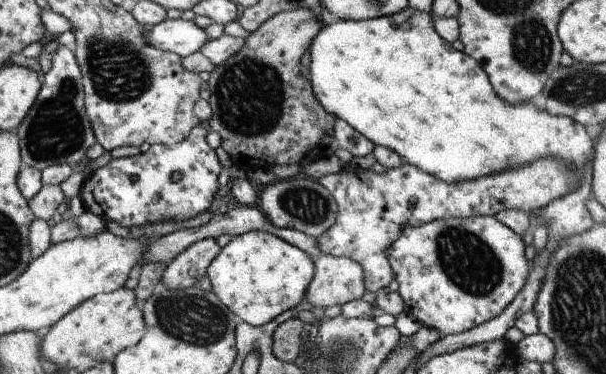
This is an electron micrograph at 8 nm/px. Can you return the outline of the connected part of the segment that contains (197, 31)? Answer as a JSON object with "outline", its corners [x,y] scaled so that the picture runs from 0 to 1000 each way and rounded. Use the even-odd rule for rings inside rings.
{"outline":[[[281,51],[236,78],[236,99],[243,120],[252,120],[262,136],[285,139],[299,155],[323,142],[345,115],[342,88],[318,53]]]}

